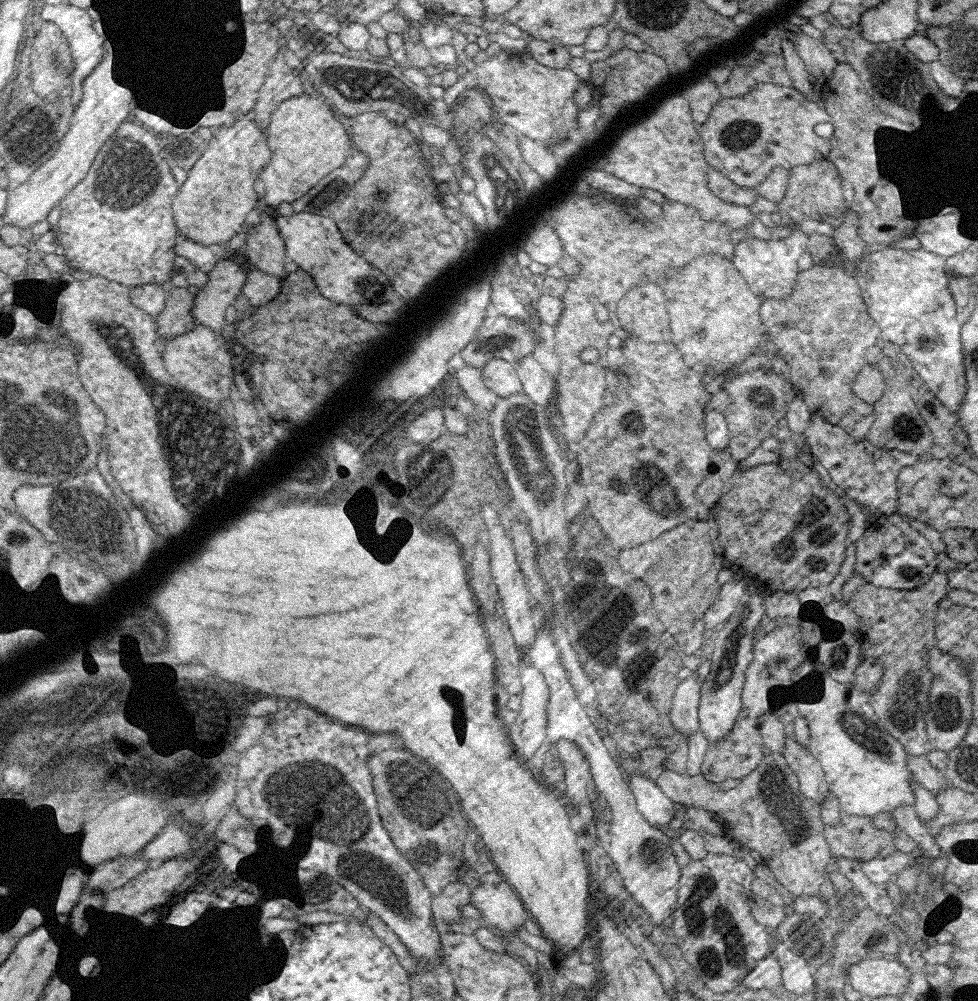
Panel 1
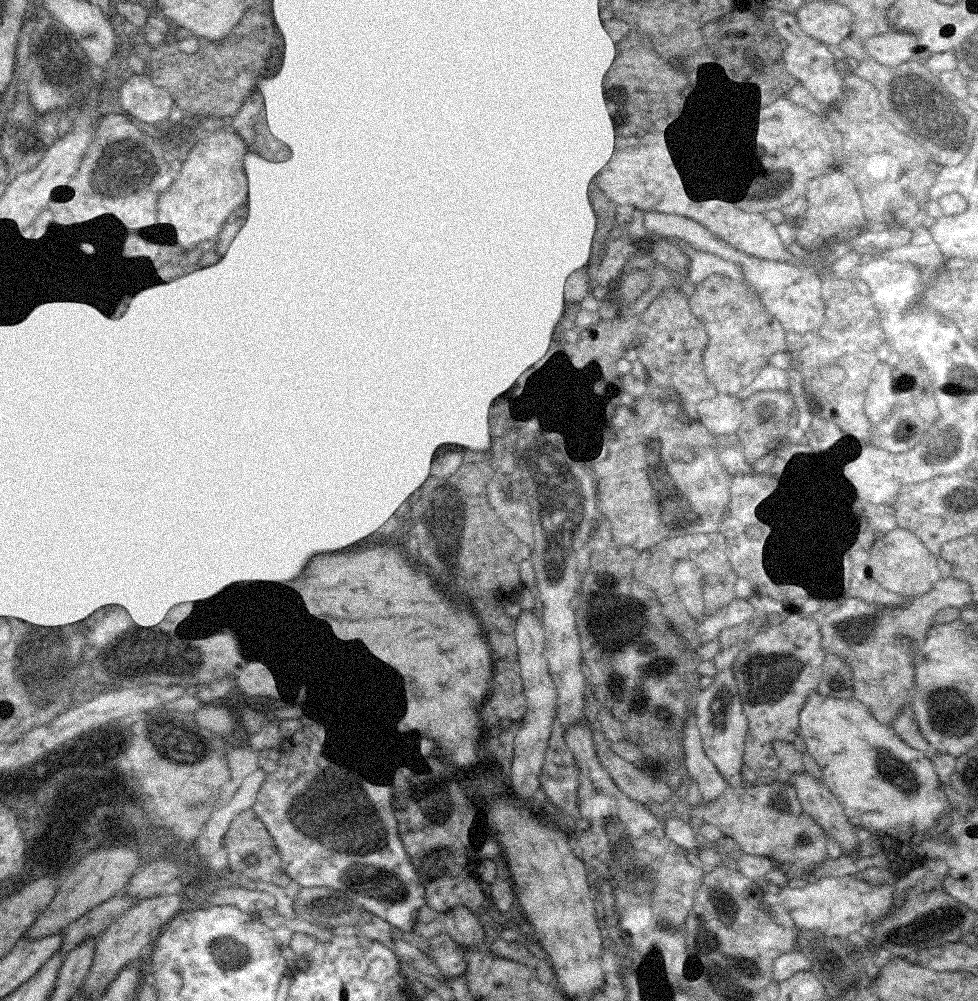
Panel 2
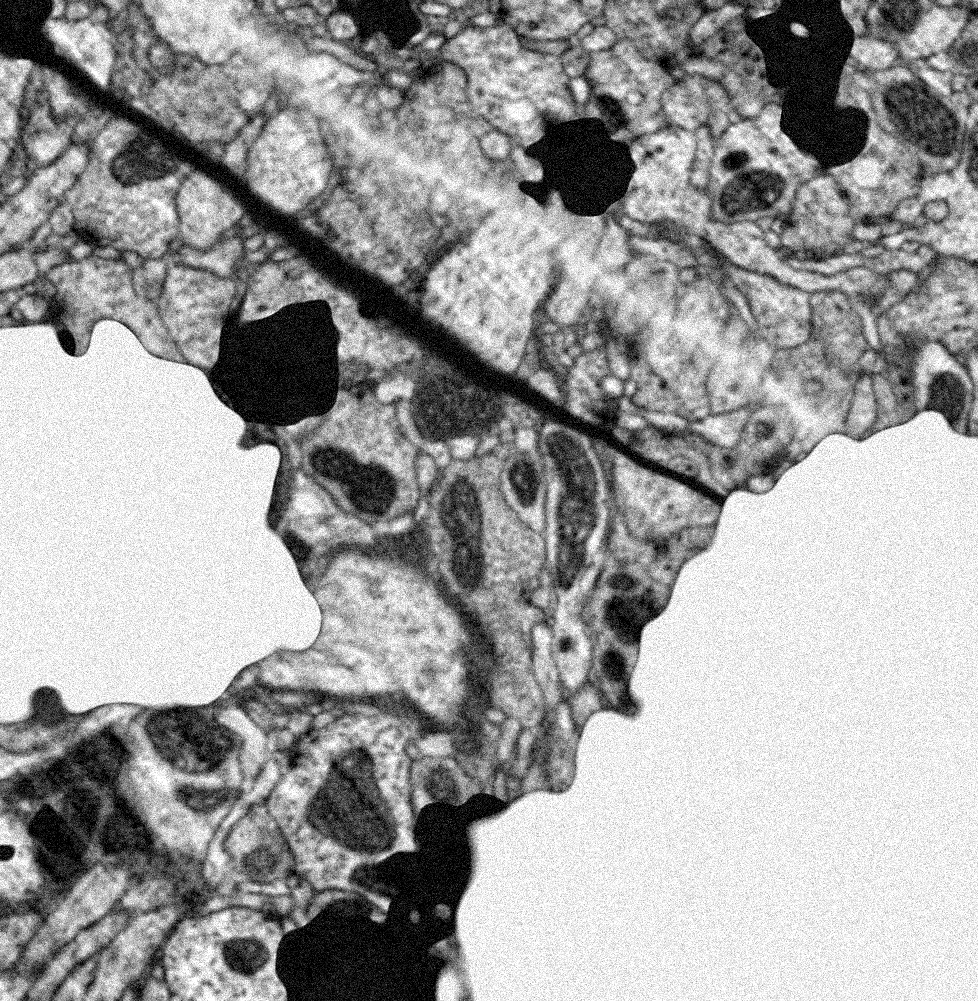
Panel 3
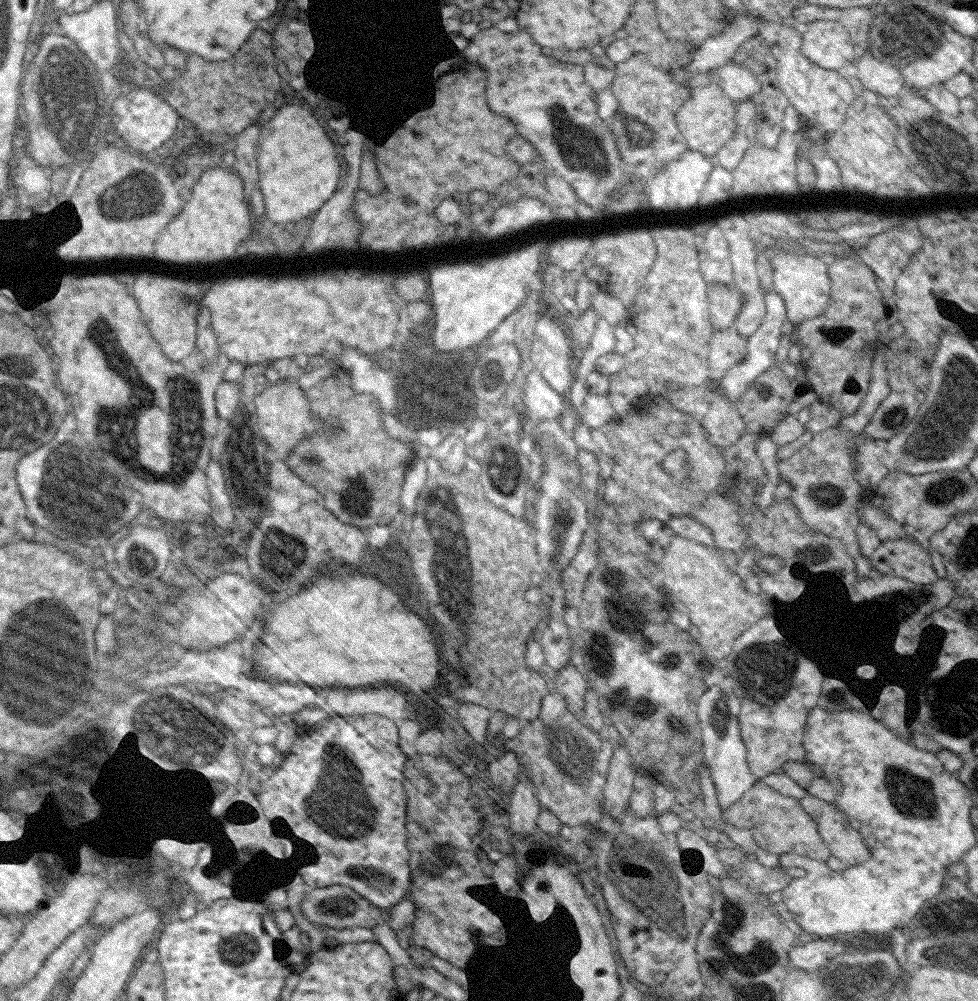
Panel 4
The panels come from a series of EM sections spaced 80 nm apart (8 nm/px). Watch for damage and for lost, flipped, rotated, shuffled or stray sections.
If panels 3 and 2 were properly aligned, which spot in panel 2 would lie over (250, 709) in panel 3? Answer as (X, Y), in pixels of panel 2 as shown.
(239, 710)

